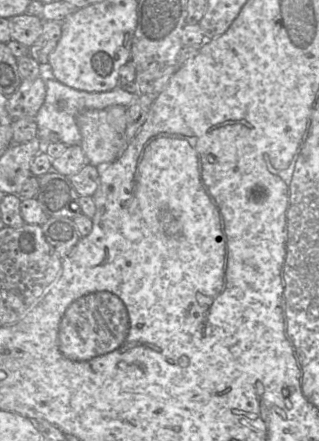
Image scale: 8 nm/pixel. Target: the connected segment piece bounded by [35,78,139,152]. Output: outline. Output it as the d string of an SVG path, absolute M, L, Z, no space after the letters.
M55 78L46 79L45 84L46 97L44 103L35 116L37 137L40 142L40 152L43 148L46 148L51 144L49 143L49 136L51 133L57 133L60 142L67 146L80 145L82 135L76 124L76 117L80 112L89 109L105 109L114 105L128 107L139 97L138 93L128 93L120 86L105 92L86 92L66 86Z

